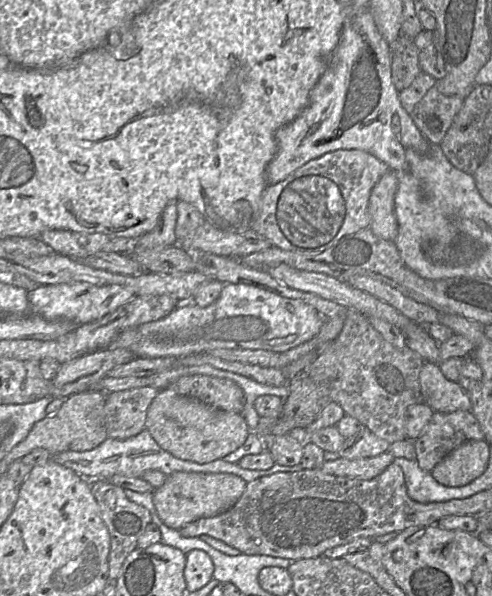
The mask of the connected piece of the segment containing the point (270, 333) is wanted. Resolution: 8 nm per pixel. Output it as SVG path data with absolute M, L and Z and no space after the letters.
M228 283L228 284L224 284L224 287L221 290L220 296L216 299L215 302L213 302L209 306L202 308L191 303L191 299L183 299L179 301L176 305L176 308L165 317L125 330L106 349L126 348L132 351L136 356L136 358L153 358L153 357L165 357L165 356L185 357L185 356L197 354L197 353L207 353L215 349L266 350L266 351L280 354L290 349L293 349L298 345L305 343L311 340L312 338L316 337L324 322L325 322L325 319L321 315L319 315L312 306L304 303L301 300L282 297L272 291L269 291L267 289L254 286L254 285Z

